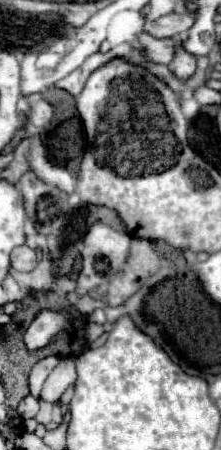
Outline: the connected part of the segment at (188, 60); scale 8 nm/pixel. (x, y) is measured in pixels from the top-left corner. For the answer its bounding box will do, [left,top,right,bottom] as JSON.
[173,49,197,81]

